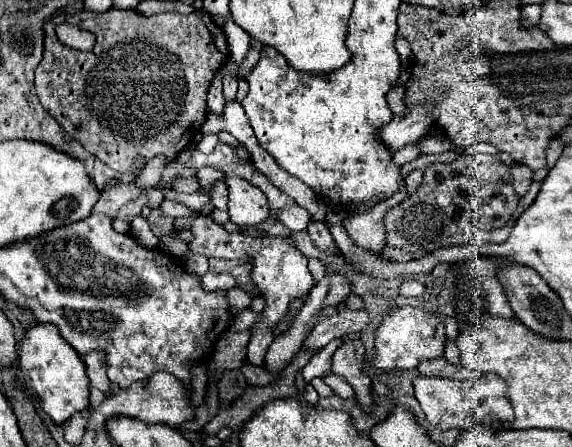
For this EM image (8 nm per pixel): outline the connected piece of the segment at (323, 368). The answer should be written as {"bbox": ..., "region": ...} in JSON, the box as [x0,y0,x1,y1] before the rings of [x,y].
{"bbox":[302,338,342,378],"region":[[[336,338],[336,340],[332,340],[328,346],[324,346],[316,356],[312,356],[312,360],[302,368],[302,372],[314,372],[312,376],[318,376],[318,378],[324,378],[324,376],[328,376],[332,370],[330,370],[330,358],[332,358],[332,354],[336,352],[336,348],[342,344],[342,340],[340,338]]]}

